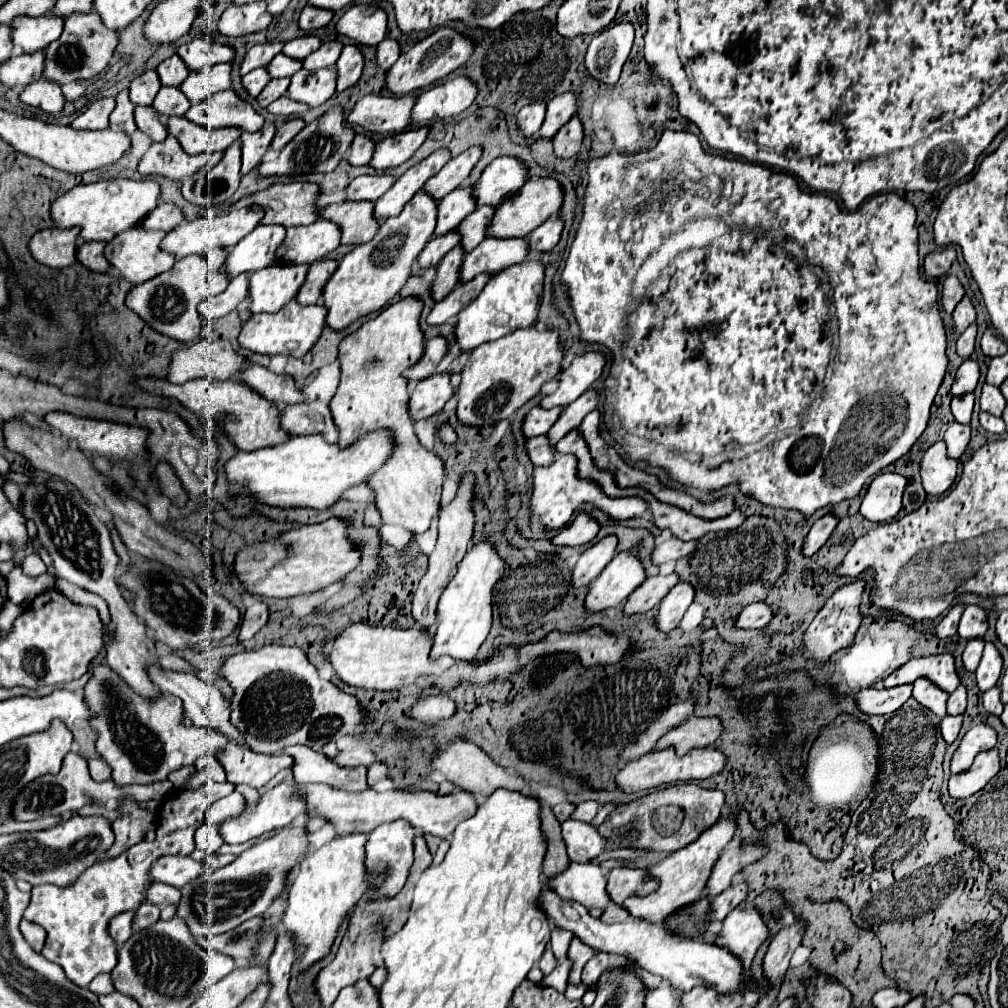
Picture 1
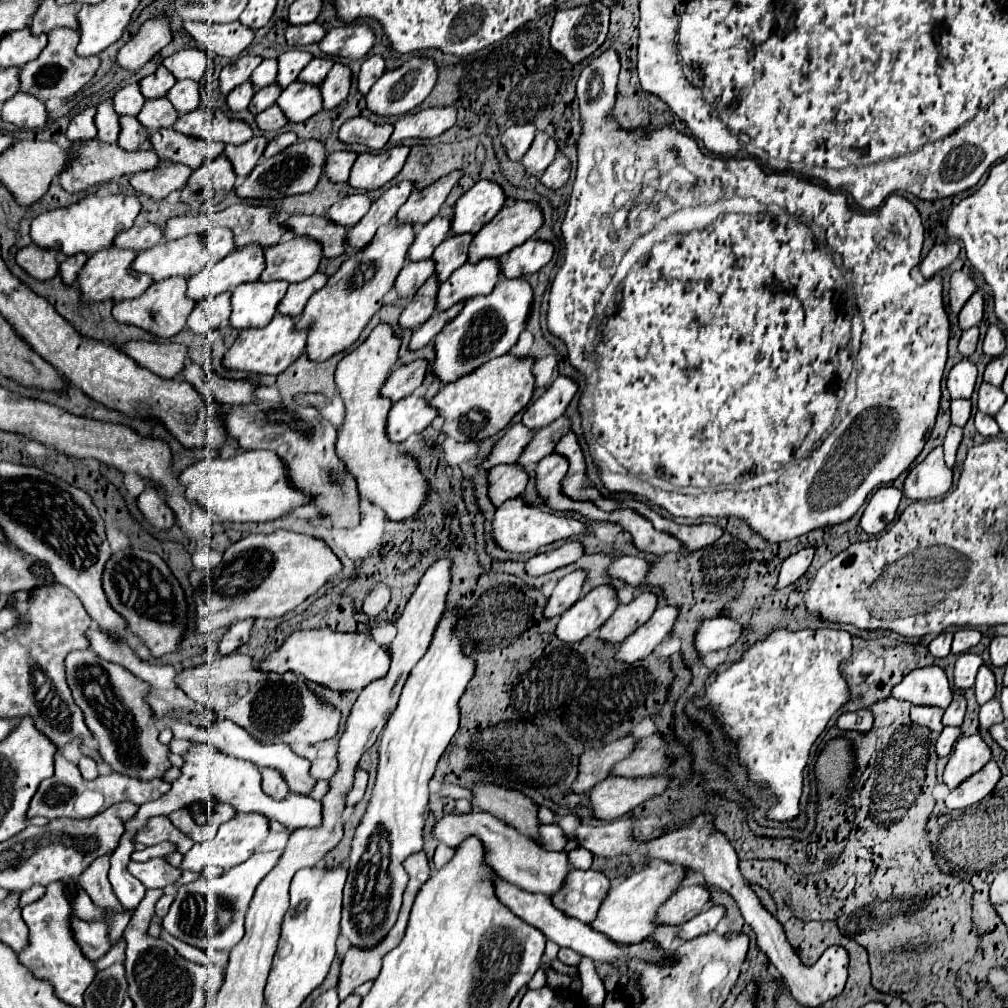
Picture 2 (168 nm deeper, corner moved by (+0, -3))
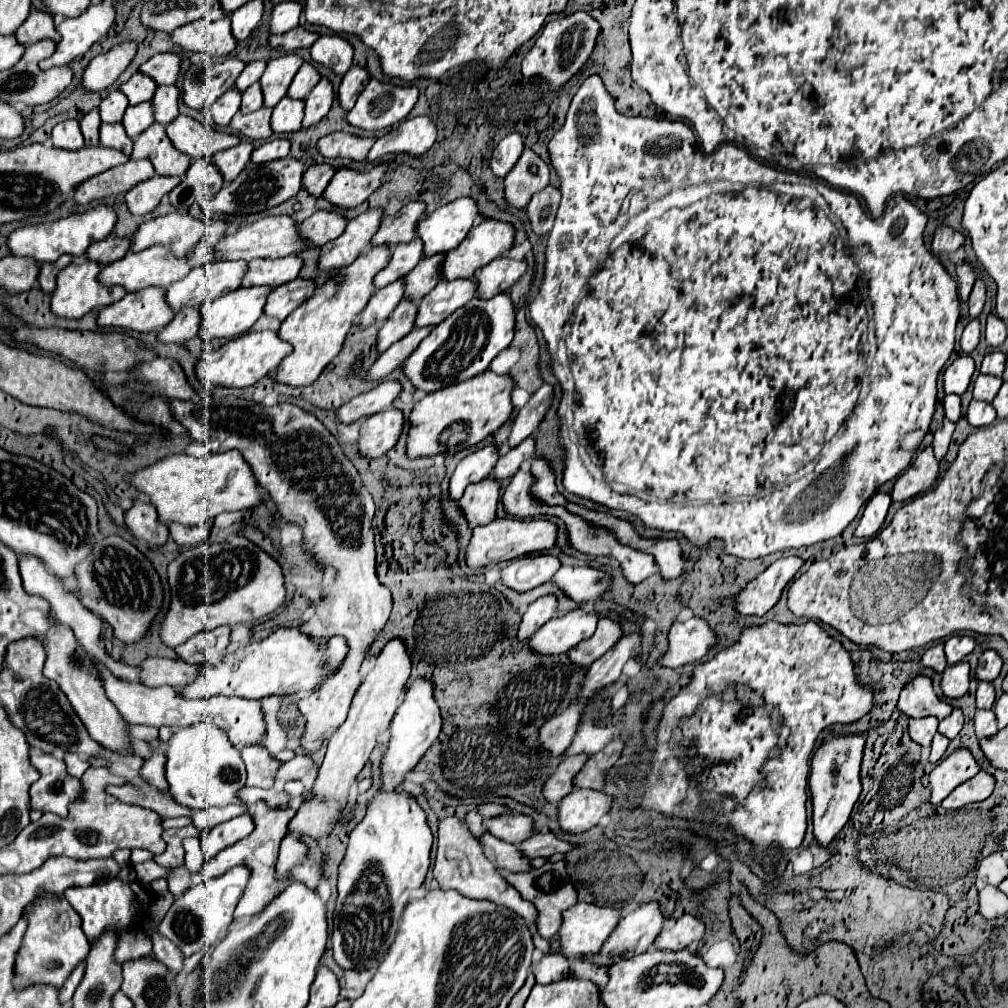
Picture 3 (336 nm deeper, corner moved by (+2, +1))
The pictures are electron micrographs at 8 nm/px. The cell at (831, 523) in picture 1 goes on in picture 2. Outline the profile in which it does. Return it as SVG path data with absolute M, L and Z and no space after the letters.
M804 548L804 550L788 556L788 558L782 562L776 588L786 588L786 586L794 584L794 582L808 570L808 566L810 566L810 562L812 562L812 556L814 556L814 548Z

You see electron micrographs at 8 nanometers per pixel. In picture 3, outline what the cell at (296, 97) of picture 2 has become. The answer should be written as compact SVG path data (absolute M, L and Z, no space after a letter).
M284 96L272 114L272 130L274 132L294 132L302 128L304 120L304 100L296 100Z

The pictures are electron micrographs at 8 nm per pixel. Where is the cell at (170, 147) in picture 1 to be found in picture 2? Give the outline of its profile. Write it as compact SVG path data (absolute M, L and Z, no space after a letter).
M160 162L160 166L150 172L134 174L130 178L130 184L138 194L144 194L152 200L162 200L170 192L182 190L190 174L192 174L192 168L188 168L188 166Z

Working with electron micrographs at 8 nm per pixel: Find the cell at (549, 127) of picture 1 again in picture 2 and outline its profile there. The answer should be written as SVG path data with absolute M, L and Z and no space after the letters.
M538 132L530 150L520 160L524 170L526 170L526 176L528 178L540 178L542 172L552 164L556 152L558 152L556 140L544 132Z

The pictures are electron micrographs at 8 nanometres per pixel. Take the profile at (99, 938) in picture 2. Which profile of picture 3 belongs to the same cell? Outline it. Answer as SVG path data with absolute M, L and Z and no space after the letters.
M34 900L28 918L28 930L24 934L24 944L20 956L16 958L16 984L56 984L58 988L66 982L70 972L86 960L90 952L90 942L82 930L82 920L66 900Z

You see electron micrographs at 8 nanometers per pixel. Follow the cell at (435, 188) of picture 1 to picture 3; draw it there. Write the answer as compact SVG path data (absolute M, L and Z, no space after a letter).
M420 200L408 202L402 210L398 210L392 216L386 216L380 224L380 230L374 234L372 244L400 244L408 242L416 236L418 220L424 216L426 204Z

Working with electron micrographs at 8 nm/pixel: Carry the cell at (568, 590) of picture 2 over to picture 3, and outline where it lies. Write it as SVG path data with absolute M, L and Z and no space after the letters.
M552 594L538 598L522 614L522 622L518 626L518 638L520 640L530 638L544 622L548 622L554 616L558 616L558 598Z

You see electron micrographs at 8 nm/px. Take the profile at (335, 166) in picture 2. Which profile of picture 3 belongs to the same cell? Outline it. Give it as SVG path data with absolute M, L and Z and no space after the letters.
M312 164L312 166L304 172L302 184L304 184L304 188L306 188L310 194L320 196L320 194L326 190L326 186L328 186L328 182L332 180L334 174L336 174L336 168L330 166L330 164Z

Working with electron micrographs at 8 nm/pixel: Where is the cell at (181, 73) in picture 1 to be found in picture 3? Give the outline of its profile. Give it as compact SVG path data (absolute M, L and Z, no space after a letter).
M138 72L136 76L132 76L132 80L128 80L126 84L120 86L120 90L128 96L128 102L132 106L152 100L156 88L158 88L158 84L154 84L154 80L150 76L144 76L142 72Z

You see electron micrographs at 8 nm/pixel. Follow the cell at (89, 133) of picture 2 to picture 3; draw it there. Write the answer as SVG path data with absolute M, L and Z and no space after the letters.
M64 120L54 126L52 130L52 142L58 148L66 150L78 150L84 146L84 136L80 132L80 122L78 120Z

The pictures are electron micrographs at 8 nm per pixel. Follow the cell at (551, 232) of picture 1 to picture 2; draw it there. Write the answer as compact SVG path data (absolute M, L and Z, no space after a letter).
M530 238L522 246L516 246L512 252L508 252L500 260L500 274L504 278L530 276L538 272L542 266L546 266L552 254L554 254L552 244L542 242L538 238Z

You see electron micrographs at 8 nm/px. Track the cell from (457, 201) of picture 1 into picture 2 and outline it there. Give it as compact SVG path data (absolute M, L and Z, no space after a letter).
M442 216L432 218L426 226L416 228L416 238L414 238L414 244L410 246L408 260L418 262L418 260L430 258L434 248L448 236L450 236L450 216L448 218L442 218Z

